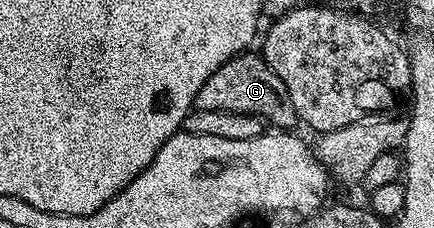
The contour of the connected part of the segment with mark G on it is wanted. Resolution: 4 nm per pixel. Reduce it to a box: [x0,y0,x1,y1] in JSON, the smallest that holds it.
[195,50,299,130]

